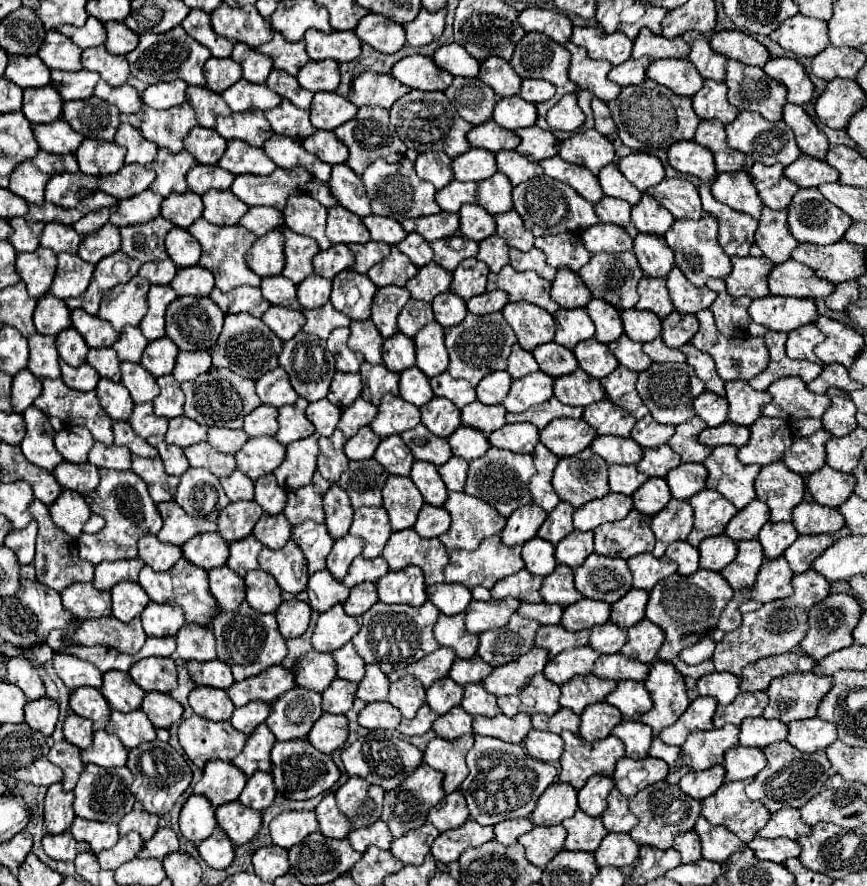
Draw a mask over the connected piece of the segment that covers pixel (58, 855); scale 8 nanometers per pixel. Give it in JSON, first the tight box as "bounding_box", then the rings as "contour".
{"bounding_box":[42,831,82,861],"contour":[[[64,831],[58,835],[44,835],[42,849],[50,859],[74,861],[74,857],[82,851],[82,845],[72,837],[72,833]]]}

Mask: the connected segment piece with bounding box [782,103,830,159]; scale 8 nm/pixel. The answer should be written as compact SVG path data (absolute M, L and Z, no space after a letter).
M786 103L782 111L784 111L784 121L794 131L796 143L802 149L802 153L816 159L824 159L830 149L828 137L816 127L816 123L808 117L808 113L792 103Z

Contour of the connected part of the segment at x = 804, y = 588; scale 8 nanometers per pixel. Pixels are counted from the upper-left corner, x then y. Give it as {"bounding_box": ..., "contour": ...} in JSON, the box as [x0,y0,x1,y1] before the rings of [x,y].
{"bounding_box":[712,569,830,677],"contour":[[[808,569],[808,573],[798,573],[792,577],[792,587],[794,587],[794,593],[790,597],[766,603],[752,613],[744,613],[742,625],[736,631],[726,633],[724,639],[716,643],[716,651],[712,655],[716,671],[728,671],[740,677],[742,669],[748,663],[754,663],[770,655],[788,653],[792,647],[800,643],[800,639],[808,631],[806,611],[830,593],[830,583],[826,581],[824,575],[816,573],[816,569]]]}

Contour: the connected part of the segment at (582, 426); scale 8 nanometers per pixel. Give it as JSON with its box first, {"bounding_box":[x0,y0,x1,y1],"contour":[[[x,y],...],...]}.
{"bounding_box":[540,419,596,457],"contour":[[[556,419],[552,423],[548,423],[542,431],[540,431],[540,441],[558,457],[568,457],[574,453],[580,453],[582,449],[586,449],[594,437],[596,437],[596,429],[592,429],[584,419]]]}

